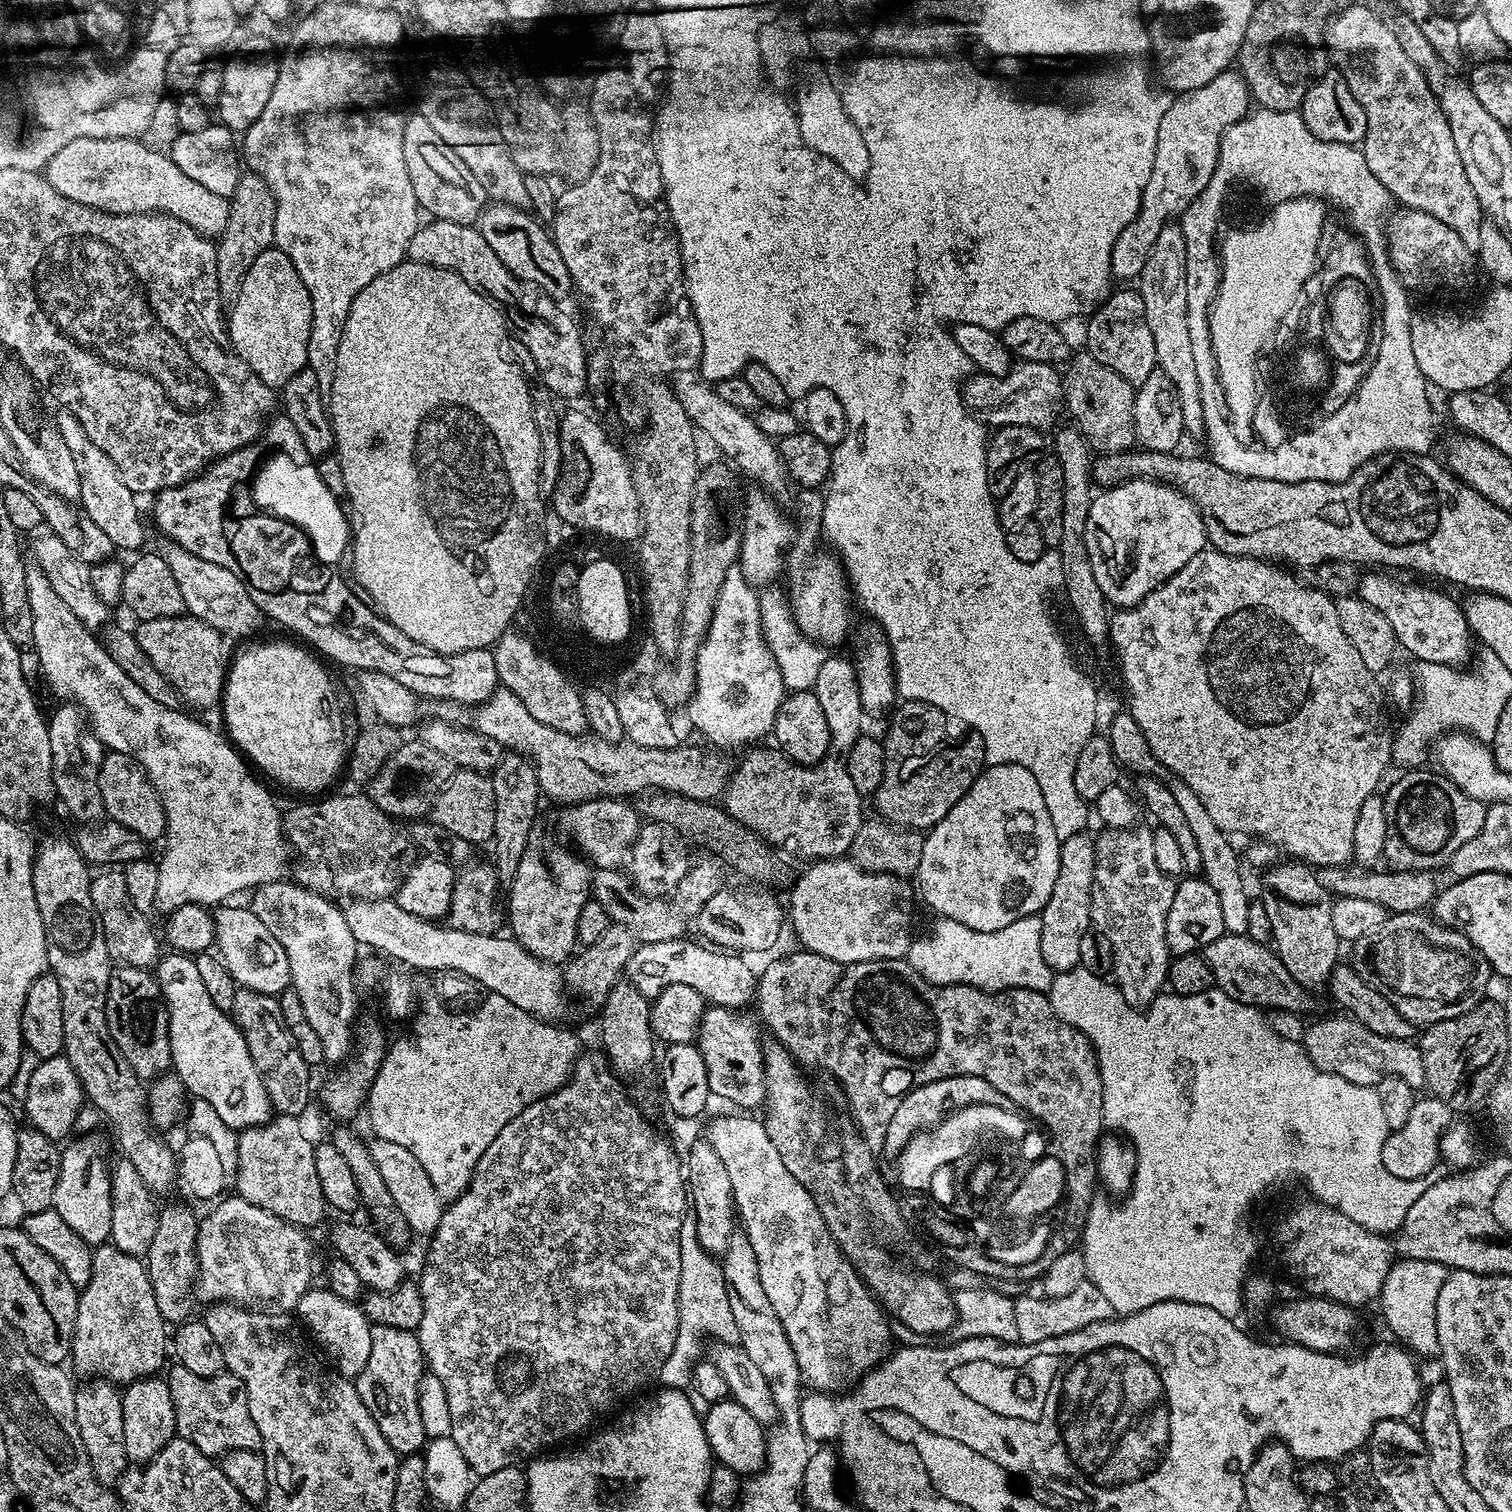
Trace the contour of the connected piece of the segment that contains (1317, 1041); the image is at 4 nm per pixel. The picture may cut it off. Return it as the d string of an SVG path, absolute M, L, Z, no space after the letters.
M1338 1014L1334 1020L1320 1020L1317 1024L1309 1023L1304 1029L1302 1041L1306 1054L1318 1070L1346 1078L1358 1086L1371 1088L1382 1082L1387 1076L1402 1078L1410 1087L1417 1090L1427 1085L1426 1066L1422 1066L1422 1054L1412 1040L1391 1040L1382 1034L1374 1034L1347 1015Z

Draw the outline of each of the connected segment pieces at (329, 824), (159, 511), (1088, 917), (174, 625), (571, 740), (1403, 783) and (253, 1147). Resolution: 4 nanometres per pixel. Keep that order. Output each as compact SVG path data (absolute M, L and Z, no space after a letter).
M367 795L332 796L317 804L300 804L283 813L282 823L291 851L300 855L300 861L294 864L294 880L303 888L329 898L344 896L354 900L387 900L395 893L398 887L396 864L403 862L410 849L410 840L407 835L396 836L397 821L380 811Z
M285 414L275 416L267 421L255 444L248 444L229 456L212 461L203 472L193 476L185 484L155 493L156 505L152 508L152 516L156 519L161 534L169 536L172 539L169 541L175 547L184 548L190 554L206 562L214 562L214 566L222 566L230 574L234 574L234 566L238 564L236 548L230 548L230 544L224 540L224 534L218 530L222 518L234 518L234 504L241 500L241 496L234 492L234 480L242 478L250 470L252 460L268 448L304 448L302 436L298 434L290 418Z
M1084 832L1074 834L1063 840L1060 846L1060 865L1058 866L1058 878L1054 878L1054 890L1050 890L1050 902L1046 902L1043 912L1039 913L1042 922L1042 958L1046 958L1046 966L1050 966L1053 973L1068 972L1071 968L1081 967L1079 954L1081 953L1082 936L1093 927L1092 922L1092 887L1094 886L1094 854L1096 853L1095 839Z
M181 614L141 621L135 627L136 641L146 651L155 669L176 689L181 701L208 710L221 703L226 682L227 663L224 664L223 635L200 619Z
M500 686L497 687L496 692L490 699L488 699L485 704L477 704L475 707L469 711L465 705L455 704L453 700L441 700L435 705L436 712L435 715L442 720L450 720L453 722L464 722L470 725L470 727L475 730L478 734L484 734L486 738L494 738L494 742L503 744L505 749L515 750L517 753L523 754L525 757L531 758L534 761L537 782L539 784L539 791L549 796L552 800L561 800L564 806L575 806L584 803L585 800L599 800L601 798L626 798L630 792L640 792L643 793L645 790L663 790L666 792L676 792L679 796L685 796L686 798L694 798L695 800L706 800L709 802L715 801L717 797L721 795L725 783L730 775L729 765L724 765L718 757L712 752L707 752L704 748L683 748L683 746L677 746L671 748L670 750L650 750L646 746L638 746L637 744L629 744L627 742L613 742L610 740L605 740L603 738L595 738L596 740L588 740L589 738L577 738L571 736L570 734L562 734L562 730L554 730L550 726L546 726L542 722L538 722L538 718L534 718L534 714L530 714L530 710L526 710L526 706L522 704L522 698L518 698L509 690L509 688Z
M1408 770L1400 776L1392 785L1388 792L1383 793L1384 805L1386 806L1386 838L1384 839L1383 859L1388 860L1387 867L1393 872L1432 872L1439 864L1447 865L1452 859L1454 850L1478 830L1482 830L1482 822L1486 822L1486 805L1482 800L1470 798L1454 782L1450 782L1447 776L1439 771L1424 772L1425 770Z
M273 1115L265 1124L243 1129L238 1136L238 1162L234 1188L246 1202L262 1206L287 1224L312 1230L326 1213L322 1182L318 1182L318 1166L314 1166L316 1149L308 1141L301 1121L294 1116Z

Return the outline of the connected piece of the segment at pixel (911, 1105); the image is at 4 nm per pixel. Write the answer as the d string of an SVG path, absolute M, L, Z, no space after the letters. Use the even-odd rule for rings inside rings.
M951 1076L913 1088L901 1098L898 1110L894 1110L894 1118L890 1118L890 1126L884 1139L884 1152L900 1153L914 1133L931 1129L953 1110L974 1103L988 1103L990 1106L1002 1107L1005 1106L1006 1101L1001 1092L994 1090L994 1086L990 1086L990 1082L973 1076Z

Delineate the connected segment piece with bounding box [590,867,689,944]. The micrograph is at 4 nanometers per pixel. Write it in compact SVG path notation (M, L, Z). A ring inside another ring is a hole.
M597 867L592 874L591 899L606 910L609 921L626 926L635 934L637 941L645 944L683 940L689 921L667 899L659 896L643 896L623 871Z

